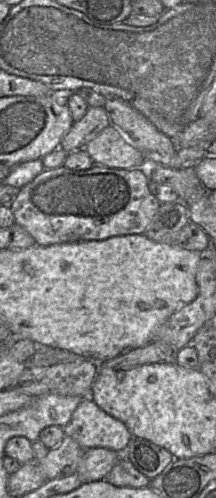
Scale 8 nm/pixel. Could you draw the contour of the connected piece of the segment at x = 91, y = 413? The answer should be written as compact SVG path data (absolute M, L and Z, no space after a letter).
M83 398L64 429L83 449L107 448L123 453L132 439L126 425L104 412L91 398Z

